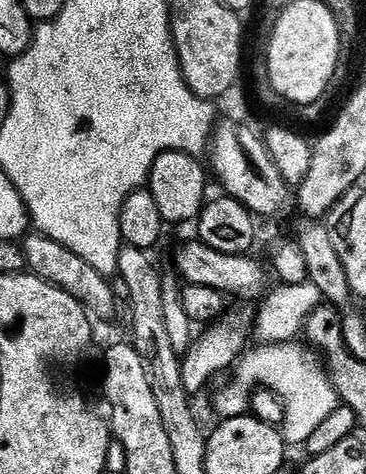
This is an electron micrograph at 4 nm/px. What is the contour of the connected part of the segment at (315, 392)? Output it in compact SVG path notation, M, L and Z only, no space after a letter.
M302 341L256 347L255 351L247 350L241 356L243 381L252 387L251 389L266 388L278 396L283 405L280 430L287 444L308 442L329 421L330 414L340 407L338 391L334 388L334 382L331 381L330 373L326 370L319 352Z

